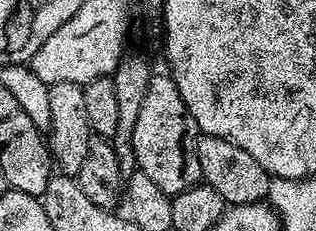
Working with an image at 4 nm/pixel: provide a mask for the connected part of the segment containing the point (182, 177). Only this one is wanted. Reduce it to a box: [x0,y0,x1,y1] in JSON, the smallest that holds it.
[133,73,202,197]

